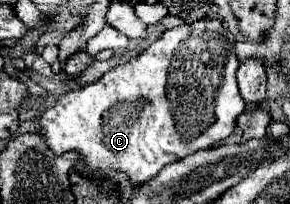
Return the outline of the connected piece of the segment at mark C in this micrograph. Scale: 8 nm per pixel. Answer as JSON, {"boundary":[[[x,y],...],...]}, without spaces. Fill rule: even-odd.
{"boundary":[[[206,17],[196,23],[184,23],[168,29],[138,57],[112,69],[96,83],[68,91],[52,107],[44,109],[40,115],[40,133],[56,155],[78,151],[90,173],[108,173],[116,169],[124,171],[134,185],[146,183],[156,177],[162,167],[196,151],[210,149],[234,131],[236,117],[246,107],[236,83],[240,61],[234,45],[236,37],[220,19]]]}

